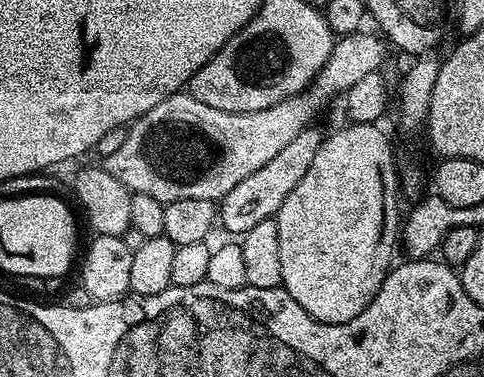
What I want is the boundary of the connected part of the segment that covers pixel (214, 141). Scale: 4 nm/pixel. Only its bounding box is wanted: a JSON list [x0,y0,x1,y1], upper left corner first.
[105,31,384,205]

